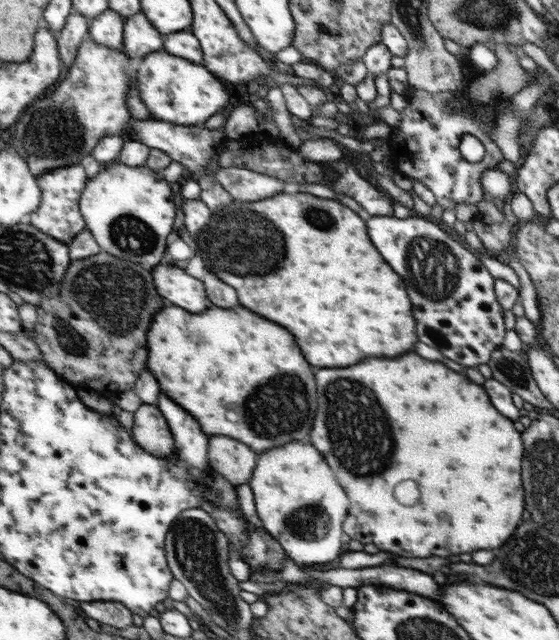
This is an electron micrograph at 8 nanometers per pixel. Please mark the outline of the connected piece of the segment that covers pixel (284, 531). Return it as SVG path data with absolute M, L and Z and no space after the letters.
M289 443L281 449L271 449L269 453L261 453L261 461L257 461L257 471L252 472L248 481L253 493L253 502L257 517L263 524L264 531L284 550L284 555L295 564L311 565L311 563L329 563L339 557L341 551L341 521L347 510L347 495L337 485L331 469L323 461L323 457L311 447L303 443Z

